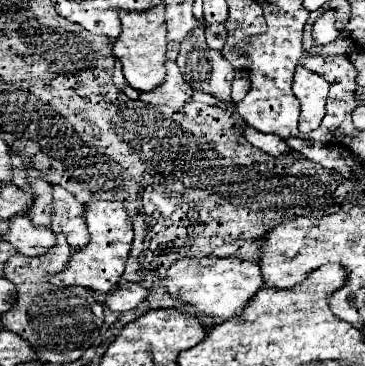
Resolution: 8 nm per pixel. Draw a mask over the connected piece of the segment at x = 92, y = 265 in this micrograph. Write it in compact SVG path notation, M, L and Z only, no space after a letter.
M117 201L89 203L85 211L85 219L87 219L87 227L91 233L91 243L81 247L77 253L73 253L67 269L51 277L51 281L57 285L81 285L99 293L111 293L111 289L115 289L115 285L119 283L125 271L125 263L131 251L131 243L133 243L131 219L125 213L125 207Z

